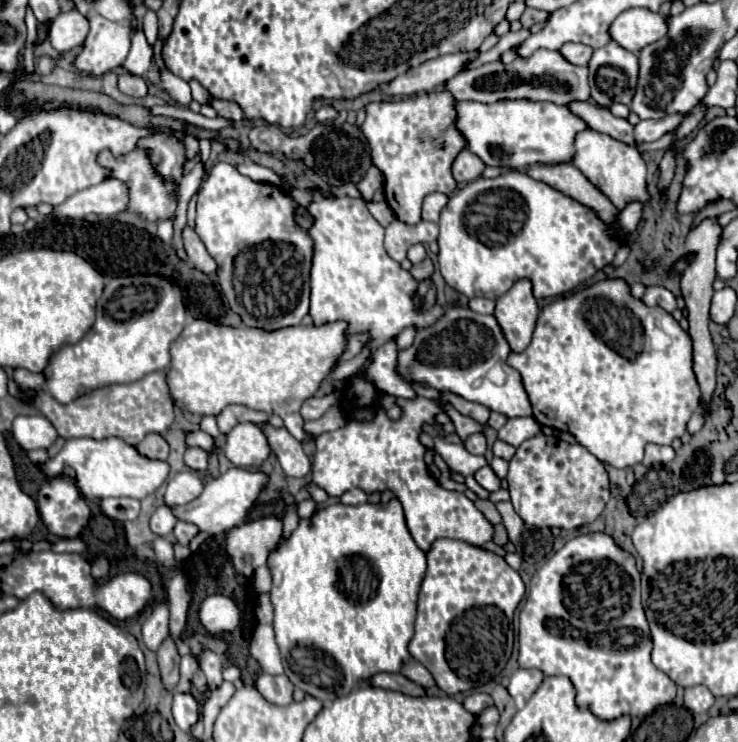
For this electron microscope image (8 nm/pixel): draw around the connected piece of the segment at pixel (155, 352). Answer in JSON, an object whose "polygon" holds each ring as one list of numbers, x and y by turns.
{"polygon":[[106,277,106,287,102,297,96,303,96,325,78,341,68,347,62,347,52,355,48,367,42,371,44,387,42,393,52,395,58,403,72,403,80,395,96,391,96,387,108,385,128,385,140,381,148,373,164,371,170,365,170,343,182,333,186,321,186,307,182,303,180,287,174,281,166,281,162,277]]}

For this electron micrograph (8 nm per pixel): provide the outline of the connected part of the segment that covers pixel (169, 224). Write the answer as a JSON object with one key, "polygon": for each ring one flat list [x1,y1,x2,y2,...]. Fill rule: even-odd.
{"polygon":[[166,219,158,224,157,235,162,242,171,244,173,234,173,221,171,219]]}

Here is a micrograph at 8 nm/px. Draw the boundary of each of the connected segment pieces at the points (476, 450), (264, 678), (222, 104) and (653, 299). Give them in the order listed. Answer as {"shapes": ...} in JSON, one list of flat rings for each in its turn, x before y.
{"shapes":[[[482,433,478,435,470,435,468,441,464,443,466,451,472,453,472,455,484,455,486,453,486,437]],[[262,673,256,679,256,687,274,705,290,705,292,703,294,685,290,683,290,679,286,675,268,675,268,673]],[[214,99,210,105,212,105,212,107,216,109,216,113,218,113,220,117,224,117,224,119,230,119,230,121,234,121,234,123,238,123,238,121,244,119,242,109,240,109,236,103,232,103,232,101,220,101,220,99]],[[654,285,654,287,648,287,642,301,648,305,648,307,662,307,666,309,668,313,672,313,676,309,676,297,672,295,672,291,668,291,666,287,662,285]]]}

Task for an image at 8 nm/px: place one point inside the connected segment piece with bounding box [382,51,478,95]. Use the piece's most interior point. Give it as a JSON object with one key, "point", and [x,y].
{"point":[428,76]}

